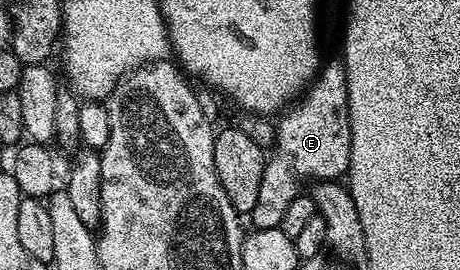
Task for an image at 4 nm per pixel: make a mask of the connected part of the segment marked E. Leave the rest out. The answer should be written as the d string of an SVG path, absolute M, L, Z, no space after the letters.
M340 61L323 62L318 74L314 76L314 82L277 119L273 147L266 160L264 177L260 181L260 194L248 216L249 222L254 222L253 226L257 229L272 229L280 225L284 209L288 209L291 201L300 194L301 187L298 186L302 179L298 175L311 175L311 180L314 181L338 181L349 172L352 133L348 113L346 66Z

